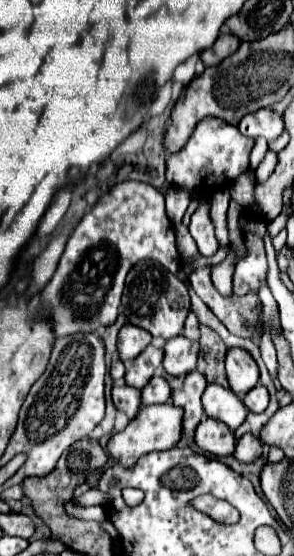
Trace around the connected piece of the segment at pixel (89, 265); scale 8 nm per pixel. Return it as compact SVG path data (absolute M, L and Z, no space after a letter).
M125 181L105 193L67 239L57 271L41 291L41 313L49 317L55 337L95 333L115 323L127 271L141 259L155 259L171 273L181 267L173 223L165 215L163 195L139 181Z

